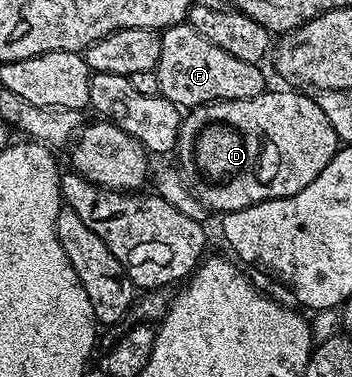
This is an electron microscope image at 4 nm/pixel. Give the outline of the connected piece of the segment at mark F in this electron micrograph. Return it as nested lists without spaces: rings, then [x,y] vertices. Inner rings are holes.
[[[187,22],[172,24],[170,28],[162,29],[159,36],[159,61],[153,69],[159,83],[159,95],[183,110],[198,108],[200,104],[213,104],[216,100],[248,100],[260,96],[268,87],[263,70],[260,65],[241,62],[241,58],[233,58],[233,54],[209,42],[209,38],[205,38]]]

